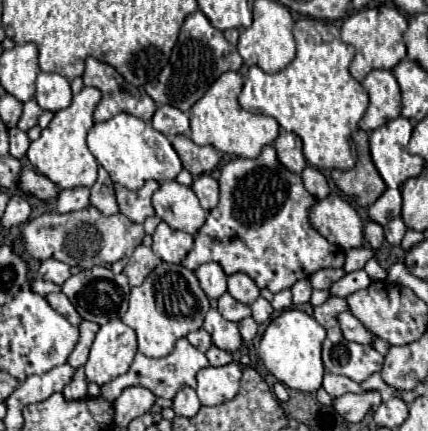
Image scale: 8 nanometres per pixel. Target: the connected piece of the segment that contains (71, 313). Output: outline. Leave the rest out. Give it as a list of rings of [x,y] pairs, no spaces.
[[[58,292],[58,294],[46,294],[46,300],[48,300],[48,304],[50,304],[58,314],[62,314],[64,318],[68,318],[70,324],[78,326],[78,324],[82,322],[82,318],[78,316],[76,308],[70,304],[70,300],[68,300],[62,292]]]

